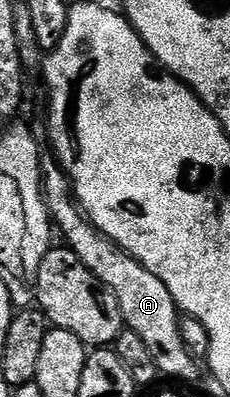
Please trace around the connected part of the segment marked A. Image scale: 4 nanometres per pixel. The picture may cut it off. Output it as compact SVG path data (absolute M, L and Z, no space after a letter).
M46 155L42 159L42 196L46 198L46 206L50 209L51 222L62 232L65 244L78 256L80 263L100 279L116 295L120 303L122 320L125 328L136 331L140 339L148 347L152 359L156 359L156 367L163 378L175 377L178 381L194 381L198 377L199 362L184 347L184 339L180 335L180 310L172 299L172 291L152 275L130 253L125 253L114 241L109 241L82 212L70 184L69 177L53 156Z

